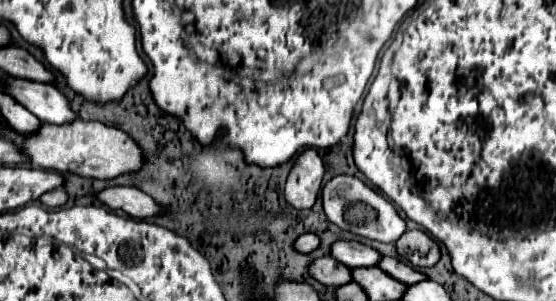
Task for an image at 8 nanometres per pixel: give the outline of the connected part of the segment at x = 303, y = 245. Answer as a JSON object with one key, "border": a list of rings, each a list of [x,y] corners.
{"border":[[[303,234],[293,244],[293,248],[297,248],[297,252],[301,252],[301,254],[309,254],[317,246],[319,246],[319,236],[315,236],[315,234]]]}

